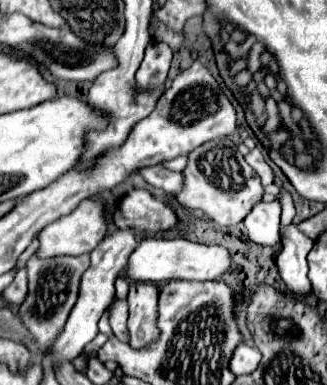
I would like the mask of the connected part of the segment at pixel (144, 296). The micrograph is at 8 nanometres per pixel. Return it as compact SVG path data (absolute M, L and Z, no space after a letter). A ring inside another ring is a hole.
M131 284L129 286L129 344L137 350L147 348L157 340L157 286Z

